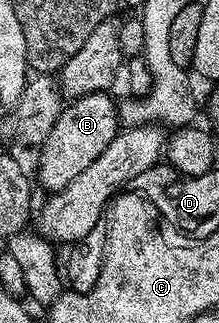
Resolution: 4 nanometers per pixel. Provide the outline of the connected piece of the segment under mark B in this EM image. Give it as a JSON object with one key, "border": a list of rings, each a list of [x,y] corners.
{"border":[[[109,92],[88,94],[82,98],[72,99],[62,109],[59,120],[55,120],[55,128],[51,128],[47,140],[39,147],[38,154],[41,155],[37,158],[37,178],[45,192],[67,188],[67,184],[75,180],[75,176],[79,176],[83,168],[91,168],[91,164],[103,152],[103,148],[107,148],[107,144],[111,144],[113,137],[119,133],[119,106],[116,101],[113,103],[113,96]]]}

